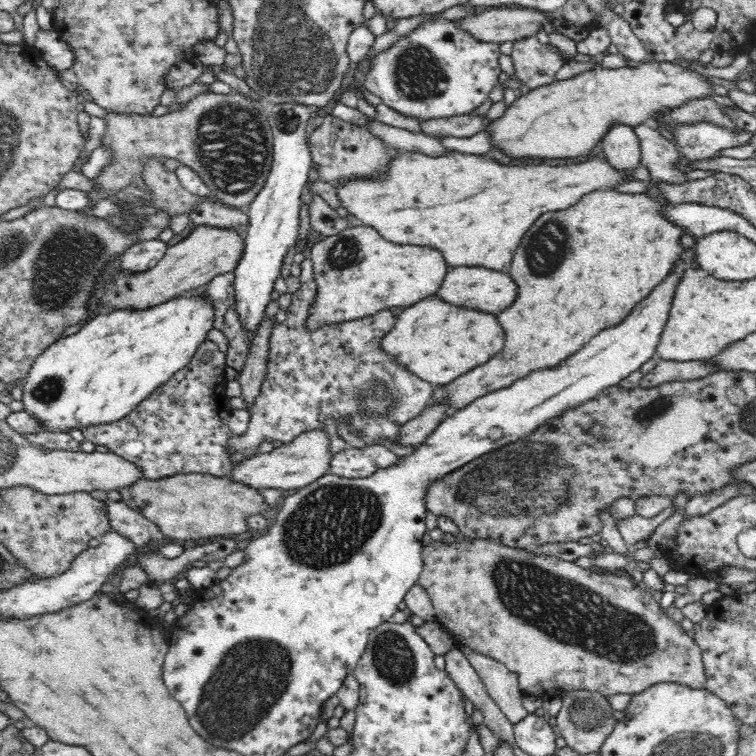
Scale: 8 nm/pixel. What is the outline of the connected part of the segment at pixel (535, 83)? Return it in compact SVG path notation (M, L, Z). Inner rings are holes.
M536 35L514 41L510 55L516 76L532 90L556 81L556 72L565 64Z

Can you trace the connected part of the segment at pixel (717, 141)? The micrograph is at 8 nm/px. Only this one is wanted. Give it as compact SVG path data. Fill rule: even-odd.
M712 123L680 125L675 130L675 137L678 150L686 155L689 162L717 157L720 150L747 144L752 138L745 129L739 133L732 133Z

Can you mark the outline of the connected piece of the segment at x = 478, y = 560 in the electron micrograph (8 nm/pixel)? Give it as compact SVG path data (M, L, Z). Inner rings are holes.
M464 539L445 544L442 541L433 541L430 546L423 546L423 569L417 584L422 585L431 598L432 606L435 610L436 620L442 624L452 635L458 634L464 638L470 649L497 660L506 668L516 674L519 680L519 687L530 696L550 700L553 697L560 697L564 693L572 691L586 690L594 691L608 698L615 694L640 694L643 690L658 683L671 682L679 685L689 686L696 690L706 688L705 666L703 665L703 655L700 647L694 638L686 634L680 621L671 619L665 609L660 607L660 602L650 594L643 584L637 584L633 579L624 574L597 574L589 569L577 566L574 561L563 561L554 556L532 555L530 551L520 547L509 547L490 539Z

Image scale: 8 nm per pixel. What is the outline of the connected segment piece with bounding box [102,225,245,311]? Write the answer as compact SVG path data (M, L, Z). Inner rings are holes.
M198 225L186 238L169 246L156 266L143 273L115 273L102 288L104 311L133 308L144 310L193 292L218 274L232 272L245 247L245 235L233 228Z

